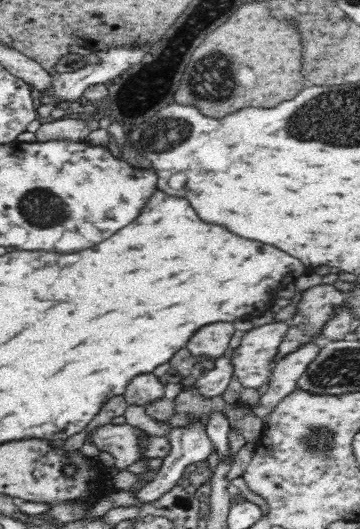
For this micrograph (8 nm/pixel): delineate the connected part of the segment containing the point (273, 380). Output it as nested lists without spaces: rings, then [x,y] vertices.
[[[315,341],[301,345],[295,352],[290,352],[277,362],[272,377],[269,378],[267,391],[259,402],[259,406],[252,408],[260,417],[266,419],[268,414],[279,405],[279,402],[292,394],[297,388],[297,381],[310,362],[315,360],[321,352],[321,346]]]

